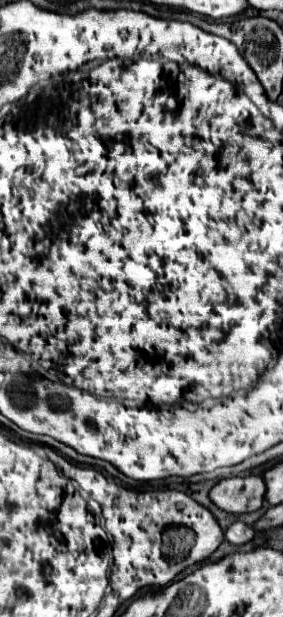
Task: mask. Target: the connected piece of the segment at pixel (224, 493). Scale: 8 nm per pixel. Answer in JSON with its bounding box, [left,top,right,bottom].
[210,474,266,514]

